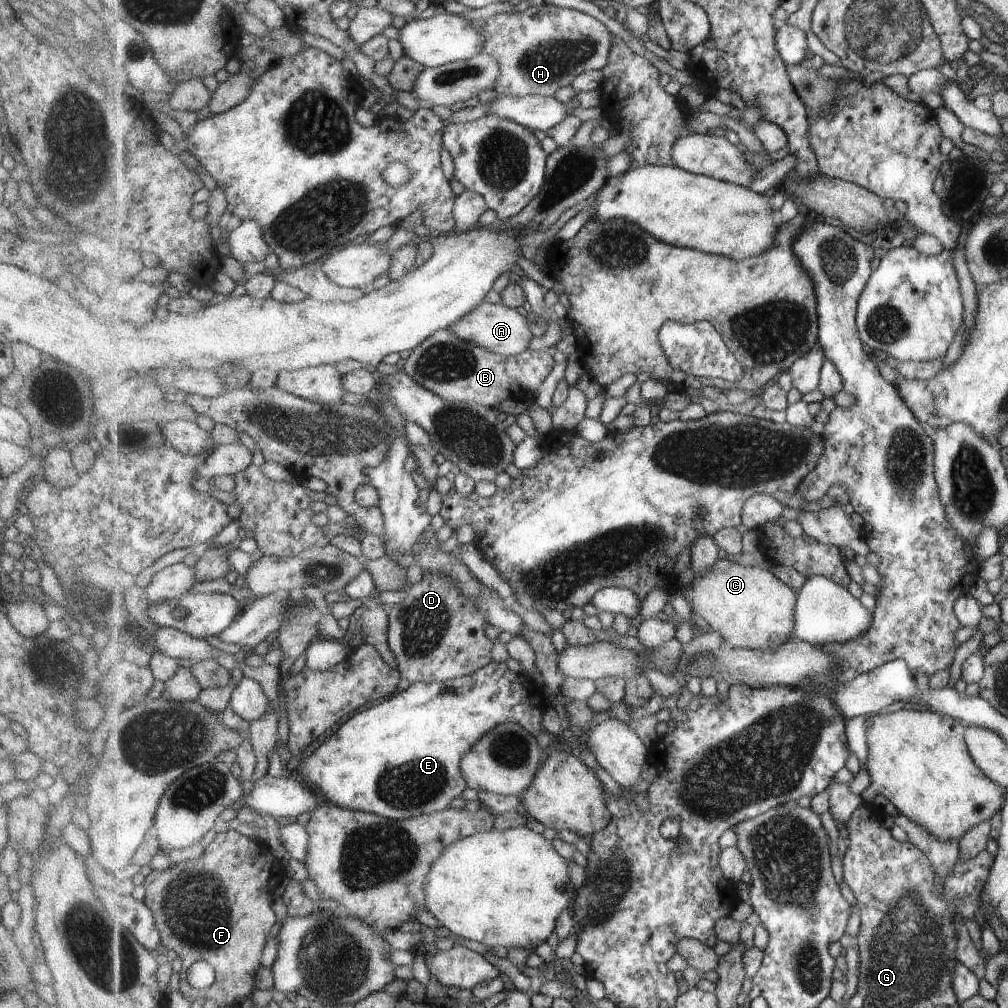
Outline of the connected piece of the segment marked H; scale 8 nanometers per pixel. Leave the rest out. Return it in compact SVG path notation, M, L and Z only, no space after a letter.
M543 3L542 6L529 7L524 12L496 14L487 20L474 20L474 23L488 36L488 44L481 53L495 56L502 67L502 76L494 89L499 95L553 97L559 88L571 86L581 74L591 70L603 71L612 58L614 36L601 20L579 10Z

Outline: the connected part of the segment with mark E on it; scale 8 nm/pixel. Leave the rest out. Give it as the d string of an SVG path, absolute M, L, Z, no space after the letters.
M491 662L488 666L477 670L474 674L469 674L454 680L410 685L409 688L394 695L382 704L373 706L368 710L363 710L363 712L359 712L359 714L353 714L351 718L347 718L343 721L337 728L337 731L331 734L329 738L326 738L325 742L320 744L309 757L306 757L304 762L296 762L300 764L298 765L297 775L301 777L301 780L303 780L305 784L311 786L315 791L318 791L329 805L336 805L337 807L353 811L372 813L395 821L403 821L449 809L451 802L453 802L455 798L460 798L461 794L465 792L465 788L468 788L466 779L462 776L460 768L462 758L469 750L473 749L473 746L477 745L477 742L479 742L481 738L484 738L493 730L493 728L505 722L514 721L519 722L530 734L535 736L537 736L541 730L545 730L541 723L543 713L547 708L544 692L544 687L537 685L530 677L524 675L523 672L515 674L515 672L511 672L511 670L507 668L507 664L499 662Z

